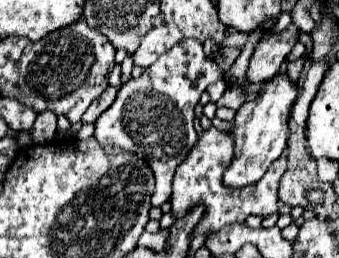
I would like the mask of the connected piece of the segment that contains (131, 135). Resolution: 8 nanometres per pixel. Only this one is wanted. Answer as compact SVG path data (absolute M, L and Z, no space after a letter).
M179 41L153 65L149 65L141 77L129 79L119 89L113 105L95 121L95 139L101 145L121 147L147 161L155 175L155 193L151 197L155 207L169 201L175 169L183 163L199 139L193 127L193 109L205 87L219 79L223 79L219 63L203 53L203 45L199 41Z

